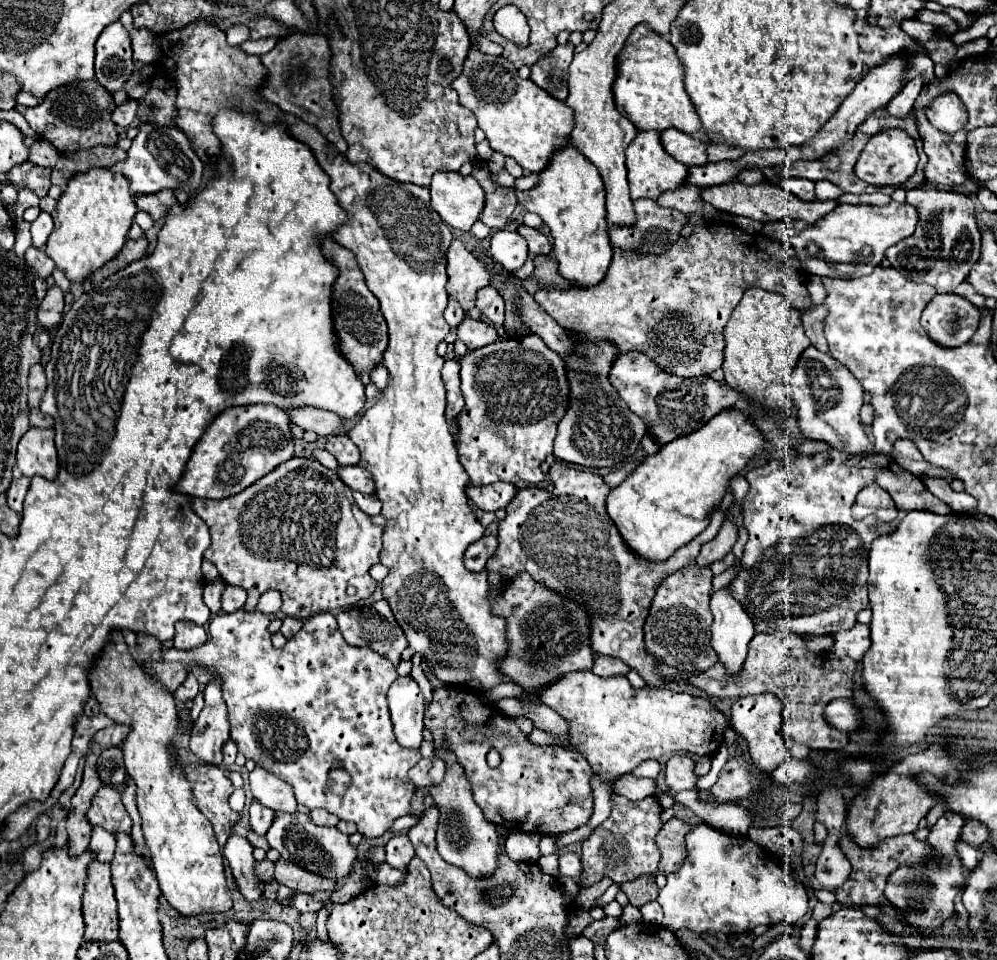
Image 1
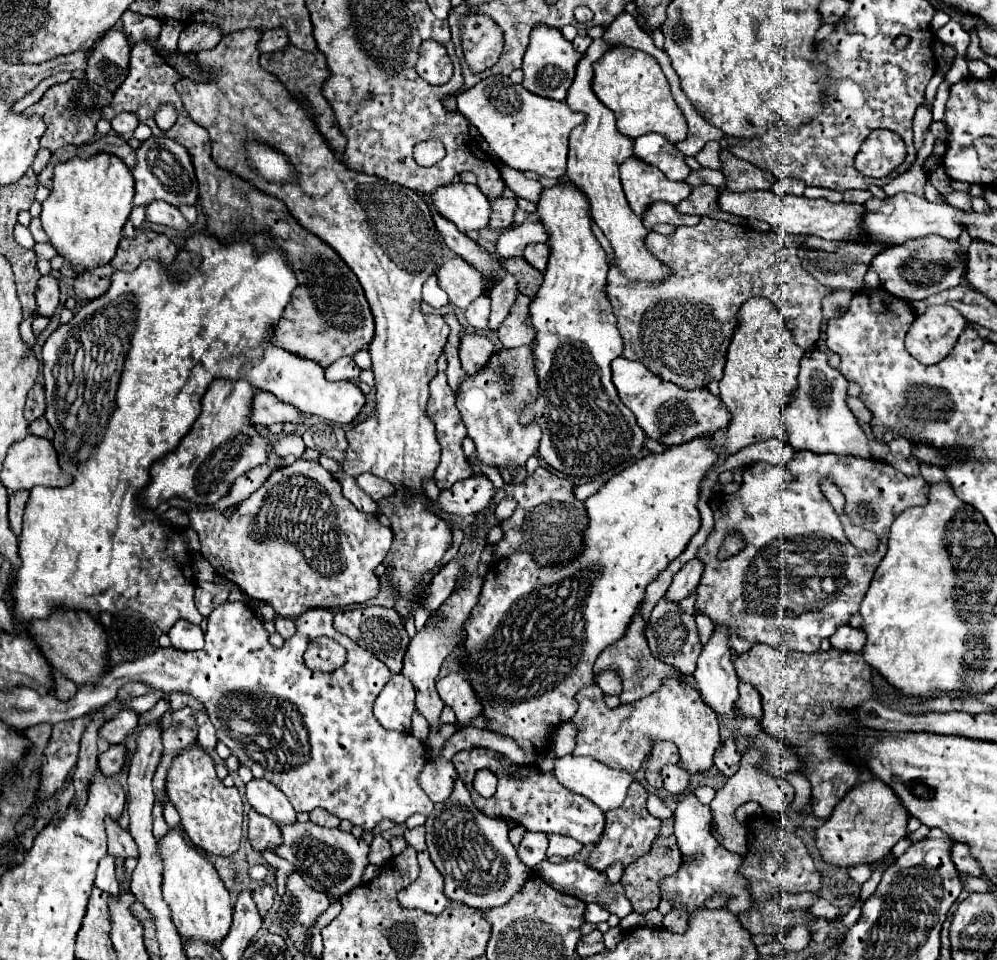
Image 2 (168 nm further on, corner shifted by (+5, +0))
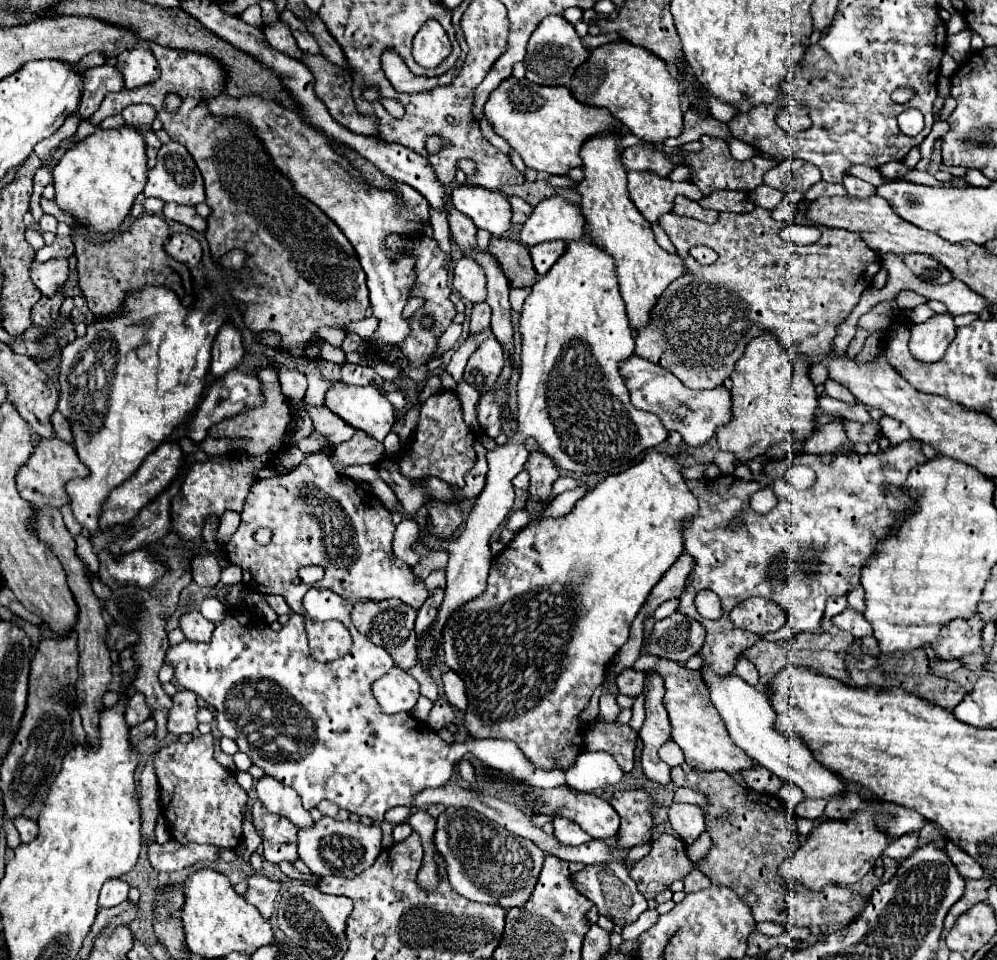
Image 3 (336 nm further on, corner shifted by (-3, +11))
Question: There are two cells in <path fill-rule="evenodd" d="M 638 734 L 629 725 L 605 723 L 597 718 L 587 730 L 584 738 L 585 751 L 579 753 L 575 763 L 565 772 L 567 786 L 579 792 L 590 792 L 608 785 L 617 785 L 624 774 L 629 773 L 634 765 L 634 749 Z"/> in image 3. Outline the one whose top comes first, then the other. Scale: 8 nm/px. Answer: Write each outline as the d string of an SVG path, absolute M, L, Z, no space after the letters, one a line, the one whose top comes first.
M597 718L585 733L584 745L586 751L602 751L612 755L623 774L626 774L634 767L637 739L638 734L629 725L605 723Z
M582 751L565 772L567 786L579 792L590 792L617 785L624 776L612 755L602 751Z

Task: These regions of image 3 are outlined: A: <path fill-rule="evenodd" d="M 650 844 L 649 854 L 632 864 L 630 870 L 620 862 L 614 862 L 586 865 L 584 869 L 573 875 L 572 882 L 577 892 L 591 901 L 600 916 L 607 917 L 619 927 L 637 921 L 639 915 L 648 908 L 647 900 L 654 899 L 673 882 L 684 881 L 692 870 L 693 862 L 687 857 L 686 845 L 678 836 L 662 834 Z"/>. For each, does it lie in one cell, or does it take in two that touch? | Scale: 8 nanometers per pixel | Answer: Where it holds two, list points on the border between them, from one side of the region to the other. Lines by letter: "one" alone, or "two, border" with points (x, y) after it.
A: two, border (629, 870), (628, 875), (635, 883), (636, 888), (647, 899)

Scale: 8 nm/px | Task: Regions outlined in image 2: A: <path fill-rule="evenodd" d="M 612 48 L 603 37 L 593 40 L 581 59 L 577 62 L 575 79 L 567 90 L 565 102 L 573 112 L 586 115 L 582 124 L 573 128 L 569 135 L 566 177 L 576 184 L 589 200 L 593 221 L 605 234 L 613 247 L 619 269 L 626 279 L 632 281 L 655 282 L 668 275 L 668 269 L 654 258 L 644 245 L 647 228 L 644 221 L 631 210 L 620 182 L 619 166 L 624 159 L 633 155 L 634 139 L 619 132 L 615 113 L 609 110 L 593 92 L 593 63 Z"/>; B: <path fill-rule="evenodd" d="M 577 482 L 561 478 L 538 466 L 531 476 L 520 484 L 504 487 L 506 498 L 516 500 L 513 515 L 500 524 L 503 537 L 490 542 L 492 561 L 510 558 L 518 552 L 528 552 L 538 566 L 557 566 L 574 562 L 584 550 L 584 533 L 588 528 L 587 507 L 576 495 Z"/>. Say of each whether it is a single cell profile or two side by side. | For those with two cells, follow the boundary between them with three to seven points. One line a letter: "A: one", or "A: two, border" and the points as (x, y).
A: one
B: one

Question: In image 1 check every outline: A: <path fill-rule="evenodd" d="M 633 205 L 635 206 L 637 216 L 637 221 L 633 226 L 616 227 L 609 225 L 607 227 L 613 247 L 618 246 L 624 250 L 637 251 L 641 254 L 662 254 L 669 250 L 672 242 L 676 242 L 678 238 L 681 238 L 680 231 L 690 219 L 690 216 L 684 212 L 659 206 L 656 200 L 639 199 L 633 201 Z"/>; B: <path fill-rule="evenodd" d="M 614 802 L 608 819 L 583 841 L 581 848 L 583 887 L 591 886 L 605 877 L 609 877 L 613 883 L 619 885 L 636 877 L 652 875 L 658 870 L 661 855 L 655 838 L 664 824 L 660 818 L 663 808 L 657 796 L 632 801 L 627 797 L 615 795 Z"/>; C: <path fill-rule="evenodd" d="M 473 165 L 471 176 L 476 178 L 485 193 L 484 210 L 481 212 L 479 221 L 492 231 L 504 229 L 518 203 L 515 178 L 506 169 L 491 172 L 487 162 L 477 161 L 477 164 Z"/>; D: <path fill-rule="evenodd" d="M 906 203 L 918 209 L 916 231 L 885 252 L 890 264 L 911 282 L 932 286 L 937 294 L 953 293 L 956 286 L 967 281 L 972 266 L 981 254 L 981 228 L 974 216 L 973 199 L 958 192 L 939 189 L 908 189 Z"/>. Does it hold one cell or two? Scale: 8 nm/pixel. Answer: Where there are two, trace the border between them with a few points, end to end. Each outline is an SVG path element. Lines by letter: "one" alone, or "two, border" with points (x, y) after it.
A: one
B: one
C: two, border (491, 172), (489, 175), (494, 182), (514, 189)
D: one

